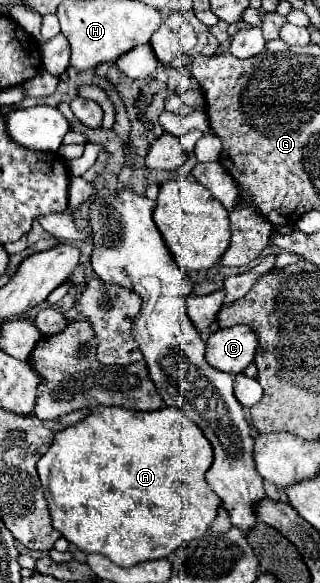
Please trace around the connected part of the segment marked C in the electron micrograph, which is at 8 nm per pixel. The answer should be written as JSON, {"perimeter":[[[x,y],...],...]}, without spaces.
{"perimeter":[[[250,326],[222,328],[206,342],[206,360],[212,368],[228,374],[242,372],[254,360],[258,338]]]}

